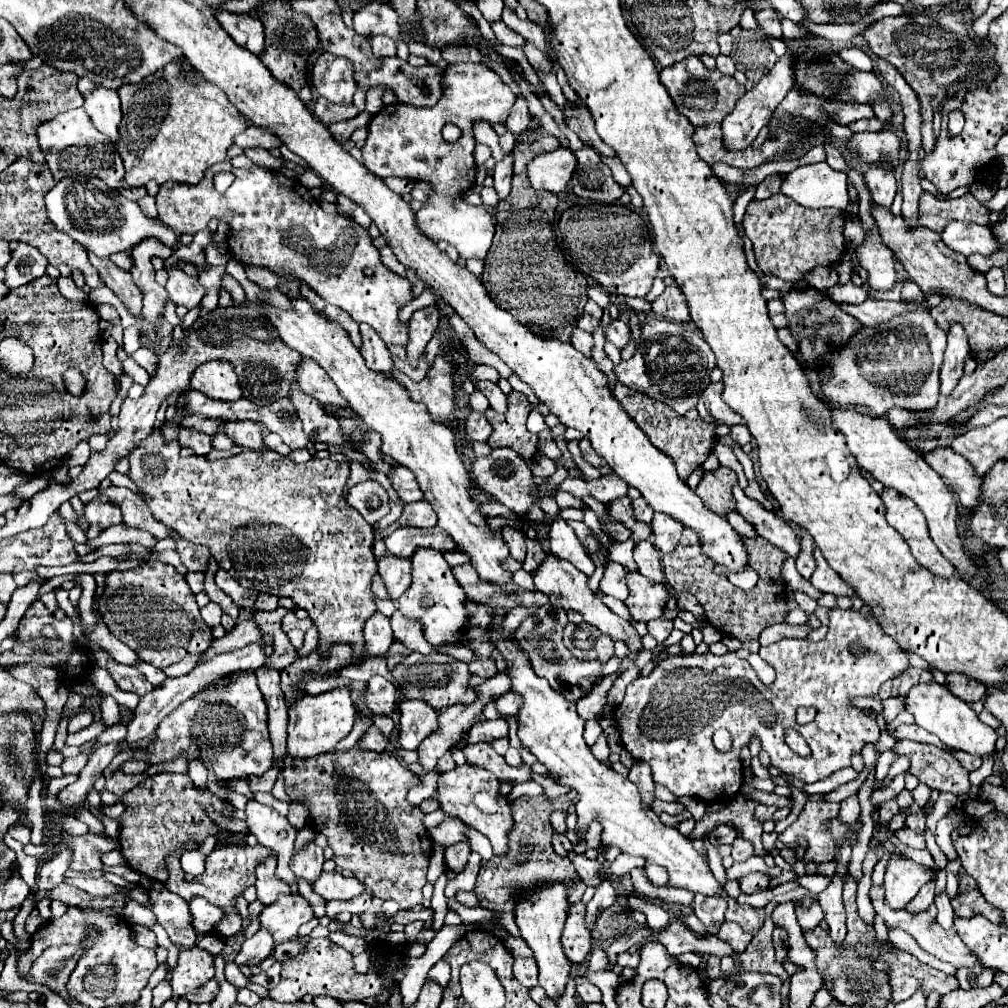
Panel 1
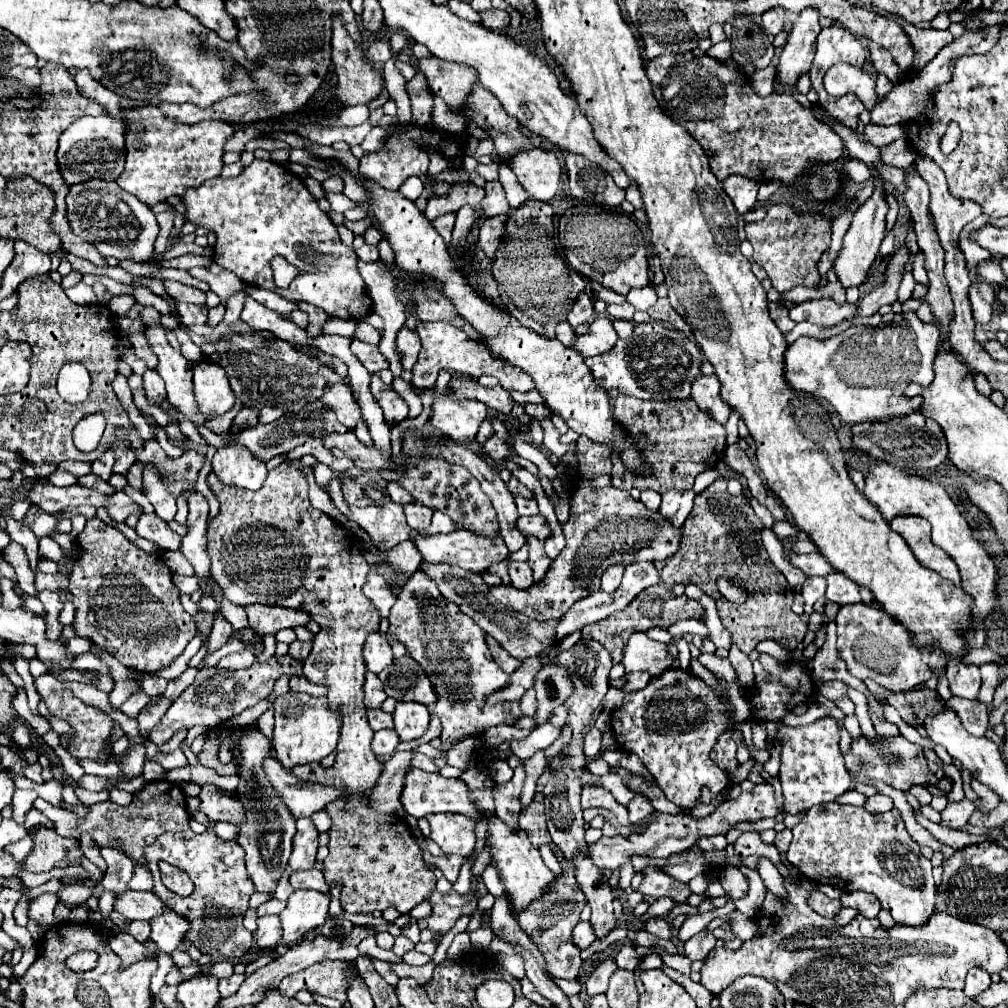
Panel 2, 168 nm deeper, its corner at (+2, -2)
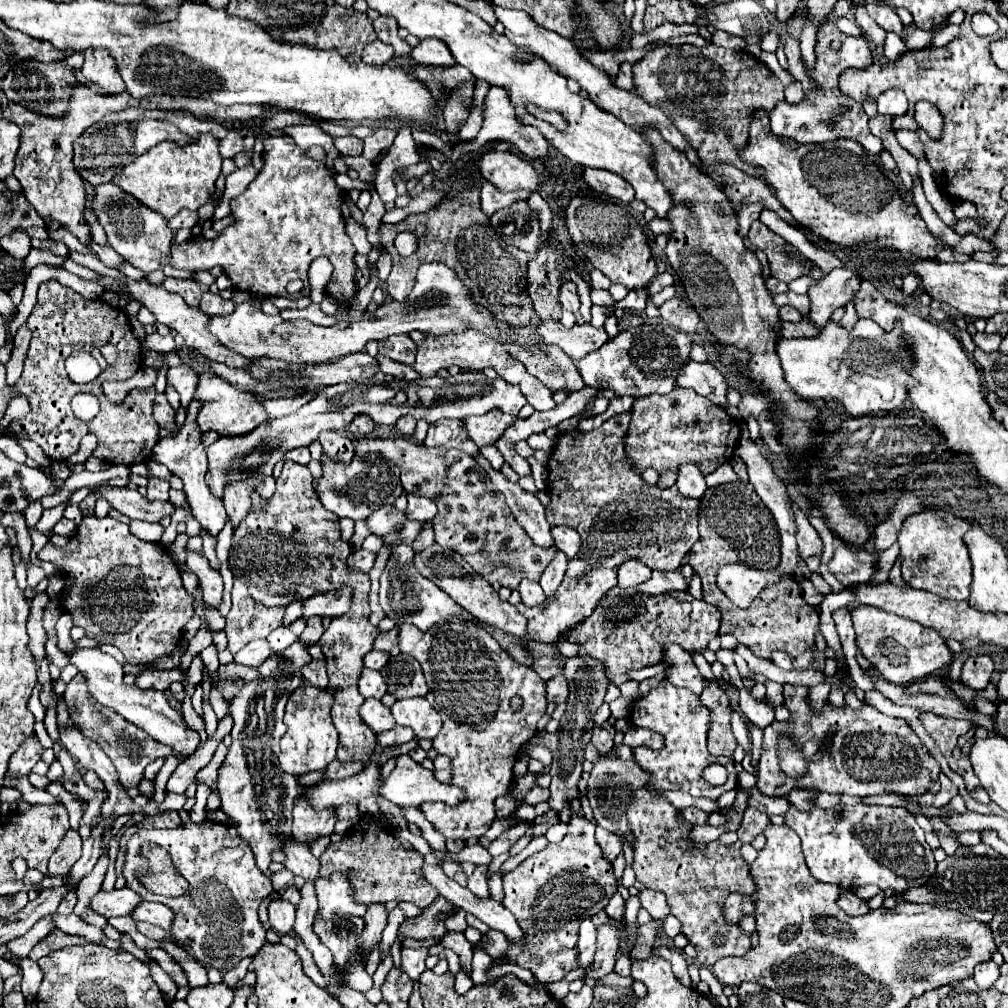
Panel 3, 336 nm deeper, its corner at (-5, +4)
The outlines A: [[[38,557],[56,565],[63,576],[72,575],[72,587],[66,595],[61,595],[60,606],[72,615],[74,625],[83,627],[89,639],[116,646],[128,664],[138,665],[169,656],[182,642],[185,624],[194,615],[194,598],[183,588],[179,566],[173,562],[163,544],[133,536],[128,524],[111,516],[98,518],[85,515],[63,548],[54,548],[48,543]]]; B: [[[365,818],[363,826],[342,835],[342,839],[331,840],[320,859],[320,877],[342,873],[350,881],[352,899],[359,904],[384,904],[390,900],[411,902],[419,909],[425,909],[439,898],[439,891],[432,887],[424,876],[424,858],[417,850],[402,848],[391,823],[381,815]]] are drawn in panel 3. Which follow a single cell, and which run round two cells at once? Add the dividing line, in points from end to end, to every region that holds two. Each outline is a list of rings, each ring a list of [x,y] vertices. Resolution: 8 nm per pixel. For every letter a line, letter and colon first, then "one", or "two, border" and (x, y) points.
A: one
B: one

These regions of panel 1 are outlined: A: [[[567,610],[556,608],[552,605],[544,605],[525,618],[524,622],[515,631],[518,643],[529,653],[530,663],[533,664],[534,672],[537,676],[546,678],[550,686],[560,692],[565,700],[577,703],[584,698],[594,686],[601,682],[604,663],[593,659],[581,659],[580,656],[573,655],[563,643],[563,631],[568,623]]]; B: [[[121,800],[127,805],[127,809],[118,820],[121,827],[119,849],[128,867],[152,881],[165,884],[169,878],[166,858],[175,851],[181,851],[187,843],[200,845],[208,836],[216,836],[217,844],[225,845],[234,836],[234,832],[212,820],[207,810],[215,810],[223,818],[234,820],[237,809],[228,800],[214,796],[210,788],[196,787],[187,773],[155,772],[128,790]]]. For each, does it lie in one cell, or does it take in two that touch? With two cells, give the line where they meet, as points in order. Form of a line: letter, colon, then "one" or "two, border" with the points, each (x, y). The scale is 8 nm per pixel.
A: one
B: one

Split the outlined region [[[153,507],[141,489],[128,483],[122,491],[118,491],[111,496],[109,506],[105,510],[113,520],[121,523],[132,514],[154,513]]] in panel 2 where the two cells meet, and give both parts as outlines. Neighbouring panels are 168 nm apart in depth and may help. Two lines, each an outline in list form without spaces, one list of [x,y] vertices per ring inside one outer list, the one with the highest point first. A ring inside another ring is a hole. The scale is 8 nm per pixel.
[[[129,483],[126,484],[124,489],[122,489],[123,492],[126,492],[128,494],[128,497],[131,498],[131,500],[134,500],[137,504],[140,504],[142,506],[142,513],[154,513],[154,506],[150,504],[148,498],[146,498],[144,492],[141,489],[135,488],[131,486]]]
[[[118,491],[111,496],[109,506],[105,510],[113,520],[121,523],[132,514],[142,513],[142,509],[142,506],[131,500],[126,492]]]

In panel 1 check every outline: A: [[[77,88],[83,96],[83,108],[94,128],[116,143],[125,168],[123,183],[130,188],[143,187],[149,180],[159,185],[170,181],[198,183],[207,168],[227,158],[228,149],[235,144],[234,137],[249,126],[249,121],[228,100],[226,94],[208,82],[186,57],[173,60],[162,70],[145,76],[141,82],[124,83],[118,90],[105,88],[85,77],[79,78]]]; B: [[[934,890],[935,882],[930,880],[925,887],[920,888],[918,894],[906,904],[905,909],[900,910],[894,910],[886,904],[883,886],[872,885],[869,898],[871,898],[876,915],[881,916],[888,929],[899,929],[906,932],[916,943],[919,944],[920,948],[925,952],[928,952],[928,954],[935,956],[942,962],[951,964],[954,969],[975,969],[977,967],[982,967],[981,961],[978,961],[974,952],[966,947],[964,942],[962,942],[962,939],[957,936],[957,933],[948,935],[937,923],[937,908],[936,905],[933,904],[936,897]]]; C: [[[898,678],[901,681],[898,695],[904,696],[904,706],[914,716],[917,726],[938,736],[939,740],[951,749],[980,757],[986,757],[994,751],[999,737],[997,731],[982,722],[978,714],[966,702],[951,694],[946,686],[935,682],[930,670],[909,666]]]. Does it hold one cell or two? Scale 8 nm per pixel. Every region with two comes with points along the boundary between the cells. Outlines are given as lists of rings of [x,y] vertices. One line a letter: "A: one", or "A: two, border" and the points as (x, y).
A: two, border (117, 90), (122, 117), (118, 124), (119, 136), (116, 143)
B: two, border (932, 902), (925, 910), (917, 913), (911, 913), (905, 909)
C: two, border (933, 681), (916, 683), (904, 697)

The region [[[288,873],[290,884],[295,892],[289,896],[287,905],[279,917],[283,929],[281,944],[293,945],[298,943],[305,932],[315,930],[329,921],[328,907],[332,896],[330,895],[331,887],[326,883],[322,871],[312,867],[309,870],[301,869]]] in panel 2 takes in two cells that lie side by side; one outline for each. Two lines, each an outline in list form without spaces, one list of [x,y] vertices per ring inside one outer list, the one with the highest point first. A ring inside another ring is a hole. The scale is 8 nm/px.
[[[312,867],[309,870],[297,870],[290,871],[289,880],[292,884],[294,890],[298,889],[313,889],[324,891],[327,893],[331,890],[330,885],[328,885],[324,879],[324,874],[322,871]]]
[[[298,889],[289,896],[287,905],[279,914],[282,923],[281,944],[293,945],[305,932],[315,930],[329,921],[330,891]]]

